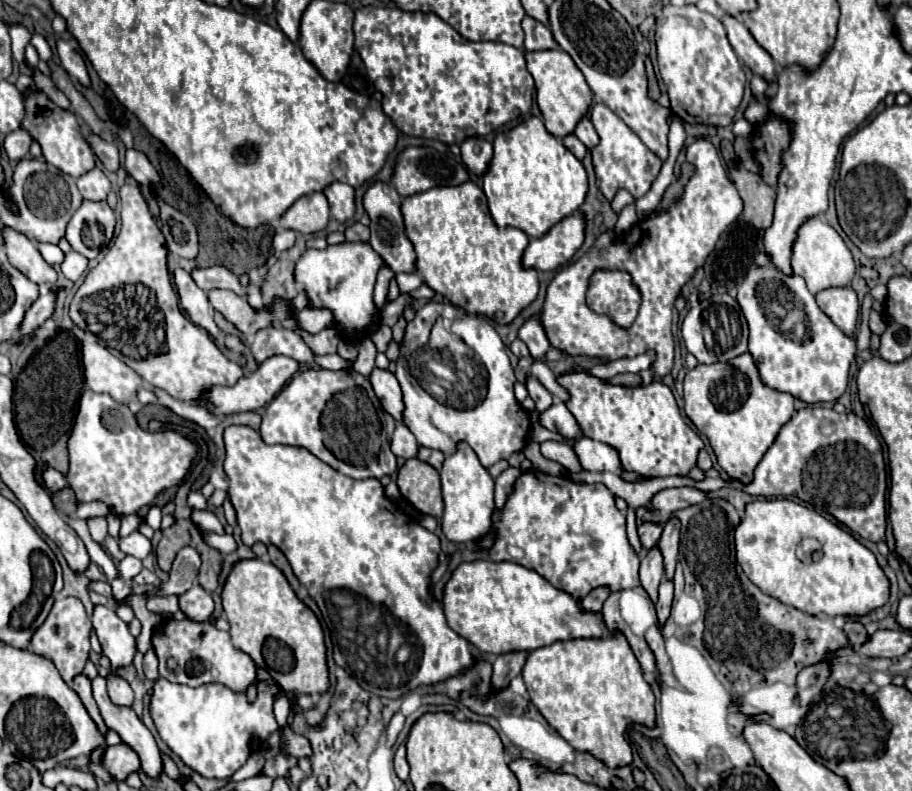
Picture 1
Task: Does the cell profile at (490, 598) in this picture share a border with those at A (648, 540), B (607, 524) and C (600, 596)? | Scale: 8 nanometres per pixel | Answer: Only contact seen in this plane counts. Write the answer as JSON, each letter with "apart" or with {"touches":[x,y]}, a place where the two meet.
{"A":"apart","B":{"touches":[539,574]},"C":{"touches":[587,611]}}

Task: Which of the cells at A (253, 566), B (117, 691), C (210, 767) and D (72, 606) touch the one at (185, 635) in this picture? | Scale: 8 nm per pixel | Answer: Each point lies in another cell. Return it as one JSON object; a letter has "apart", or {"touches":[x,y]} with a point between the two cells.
{"A":{"touches":[242,650]},"B":"apart","C":{"touches":[202,684]},"D":"apart"}

